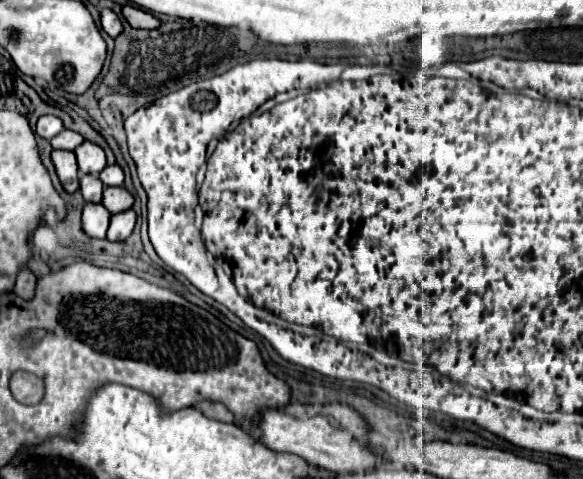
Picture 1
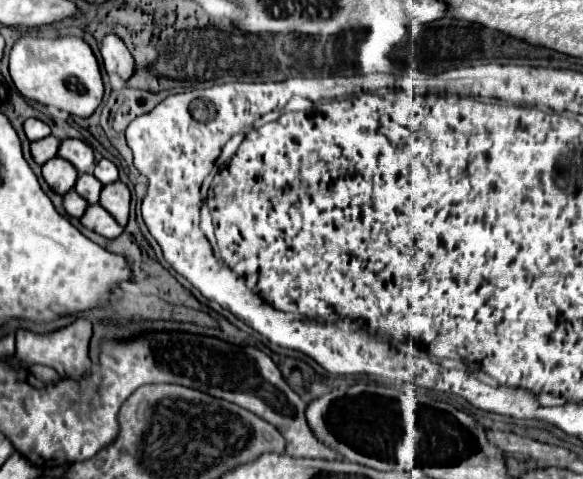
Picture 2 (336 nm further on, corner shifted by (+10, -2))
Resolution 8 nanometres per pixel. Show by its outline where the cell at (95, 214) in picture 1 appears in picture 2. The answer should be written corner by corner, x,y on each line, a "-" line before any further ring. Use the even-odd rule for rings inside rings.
70,189
66,195
64,195
64,211
70,215
70,217
78,217
86,211
88,203
86,199
82,199
74,189

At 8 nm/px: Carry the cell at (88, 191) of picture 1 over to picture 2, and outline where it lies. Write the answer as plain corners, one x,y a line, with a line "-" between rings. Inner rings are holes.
80,175
76,185
74,185
74,189
88,203
98,203
98,197
100,197
100,191
102,191
102,183
94,175

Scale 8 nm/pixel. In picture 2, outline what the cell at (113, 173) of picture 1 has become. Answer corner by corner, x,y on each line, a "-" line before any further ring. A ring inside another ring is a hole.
102,159
96,165
96,169
94,169
94,177
98,177
98,181
102,181
104,185
108,185
108,183
118,181
118,169
116,169
116,165
112,161

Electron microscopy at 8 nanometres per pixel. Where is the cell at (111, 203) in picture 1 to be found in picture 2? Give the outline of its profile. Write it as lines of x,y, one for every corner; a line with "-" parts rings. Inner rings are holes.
114,181
102,187
100,195
100,205
110,211
110,215
126,227
128,223
128,213
130,213
130,191
122,181

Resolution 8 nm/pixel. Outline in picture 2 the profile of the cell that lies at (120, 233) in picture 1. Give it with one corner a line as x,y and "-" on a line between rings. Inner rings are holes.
98,203
90,205
86,209
86,213
82,215
80,223
86,229
90,229
90,231
94,231
98,235
104,235
108,239
114,239
114,237
118,237
122,233
122,227
116,223
116,219
108,211
104,211

